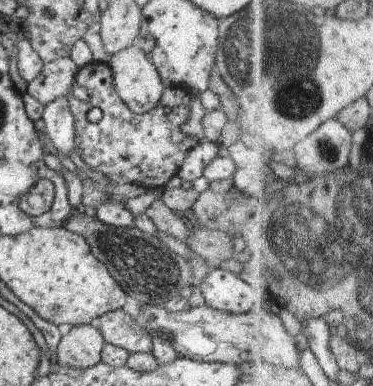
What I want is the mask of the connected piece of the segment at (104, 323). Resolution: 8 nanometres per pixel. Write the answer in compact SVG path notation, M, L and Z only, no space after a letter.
M122 309L105 313L96 320L96 326L105 341L125 349L129 354L134 352L152 353L152 337L134 320L134 317Z

